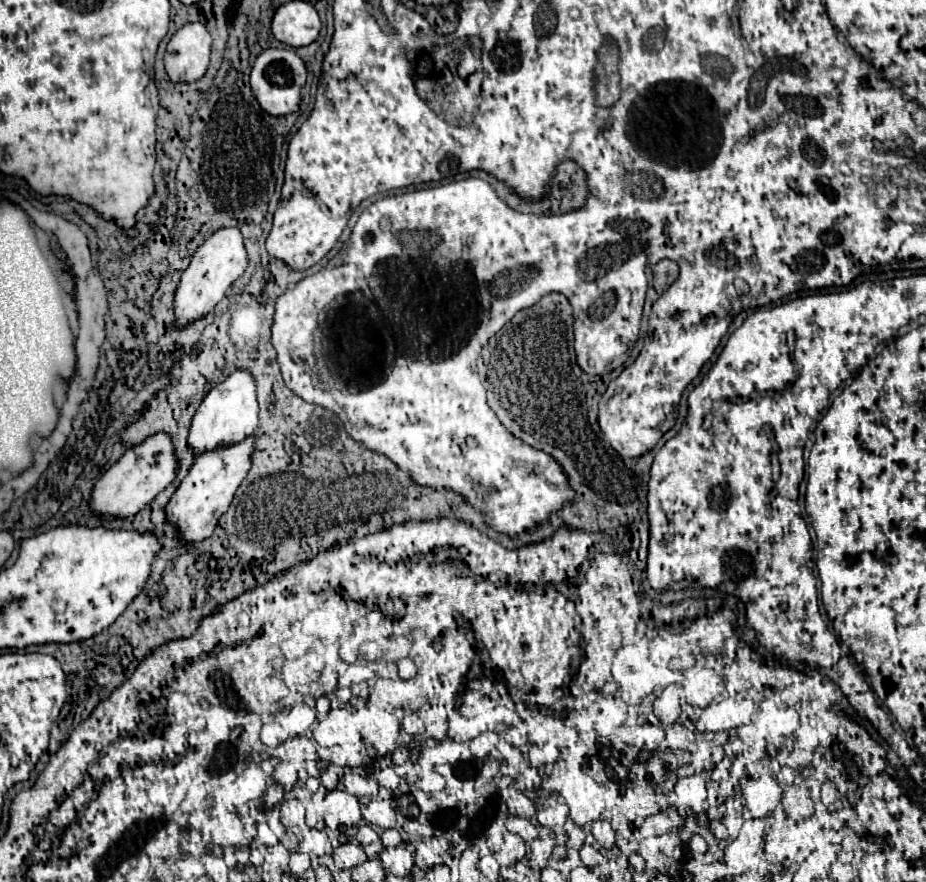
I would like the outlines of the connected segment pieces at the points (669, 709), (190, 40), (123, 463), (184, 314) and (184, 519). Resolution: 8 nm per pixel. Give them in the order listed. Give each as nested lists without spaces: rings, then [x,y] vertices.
[[[670,685],[666,686],[660,697],[655,700],[662,699],[662,713],[657,715],[657,718],[663,725],[675,723],[679,718],[682,708],[680,704],[680,697],[677,692],[672,692]]]
[[[199,22],[179,28],[165,50],[165,70],[171,82],[195,82],[209,66],[211,36]]]
[[[165,432],[149,436],[143,444],[129,448],[123,458],[99,478],[99,482],[93,486],[89,508],[93,514],[99,514],[103,518],[131,518],[171,484],[175,470],[177,464],[171,436]]]
[[[221,228],[211,238],[205,240],[203,246],[191,258],[191,264],[181,274],[179,286],[175,290],[173,310],[175,310],[175,326],[185,328],[203,316],[207,316],[225,296],[227,288],[245,272],[247,268],[247,254],[243,246],[243,236],[237,228]]]
[[[249,436],[235,446],[211,450],[195,458],[187,476],[181,480],[179,488],[173,492],[165,506],[167,522],[171,522],[177,528],[179,544],[197,544],[213,534],[219,518],[229,510],[235,490],[239,488],[241,480],[247,476],[247,470],[251,468],[253,448],[253,436]]]

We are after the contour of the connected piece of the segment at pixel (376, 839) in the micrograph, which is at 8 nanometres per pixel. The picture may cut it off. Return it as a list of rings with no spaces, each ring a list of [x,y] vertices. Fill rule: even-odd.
[[[367,824],[366,827],[359,827],[355,838],[364,848],[368,858],[379,853],[375,852],[375,848],[382,849],[381,837],[372,825]]]

